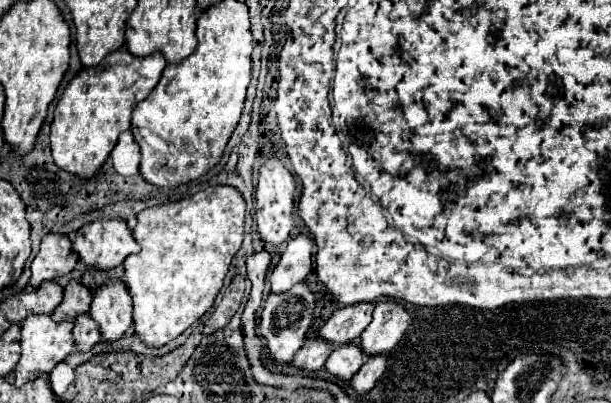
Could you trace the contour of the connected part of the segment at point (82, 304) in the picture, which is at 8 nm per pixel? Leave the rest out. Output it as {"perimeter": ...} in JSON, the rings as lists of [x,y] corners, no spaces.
{"perimeter":[[[71,281],[65,287],[65,295],[61,305],[53,311],[53,321],[75,319],[77,313],[87,313],[91,305],[91,289],[85,287],[81,281]]]}

